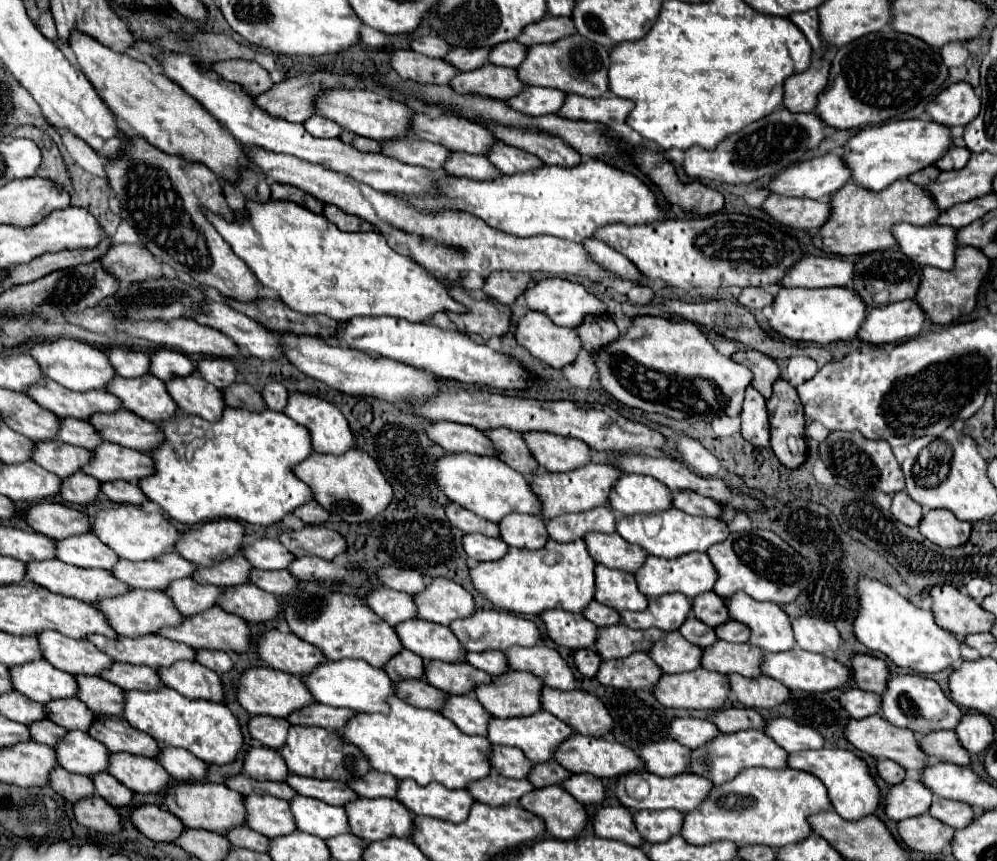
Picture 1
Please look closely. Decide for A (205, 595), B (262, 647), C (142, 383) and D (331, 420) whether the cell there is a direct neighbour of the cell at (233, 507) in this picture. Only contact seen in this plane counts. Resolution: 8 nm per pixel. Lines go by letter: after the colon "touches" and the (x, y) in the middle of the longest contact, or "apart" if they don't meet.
A: apart
B: apart
C: touches (168, 418)
D: touches (302, 426)

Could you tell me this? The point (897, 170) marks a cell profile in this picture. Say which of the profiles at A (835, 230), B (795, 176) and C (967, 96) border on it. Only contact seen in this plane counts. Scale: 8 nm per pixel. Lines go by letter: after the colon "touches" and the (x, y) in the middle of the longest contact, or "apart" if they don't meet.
A: touches (877, 190)
B: touches (845, 165)
C: touches (938, 122)

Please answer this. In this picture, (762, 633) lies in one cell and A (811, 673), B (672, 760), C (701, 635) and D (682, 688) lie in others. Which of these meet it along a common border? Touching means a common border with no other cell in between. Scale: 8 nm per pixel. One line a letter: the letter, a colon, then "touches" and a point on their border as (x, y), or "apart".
A: touches (779, 651)
B: apart
C: apart
D: apart

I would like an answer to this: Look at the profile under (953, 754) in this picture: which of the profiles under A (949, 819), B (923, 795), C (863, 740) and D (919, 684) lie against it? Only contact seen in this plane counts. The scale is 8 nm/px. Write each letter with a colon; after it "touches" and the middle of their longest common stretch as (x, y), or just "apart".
A: apart
B: apart
C: touches (920, 748)
D: touches (934, 730)

